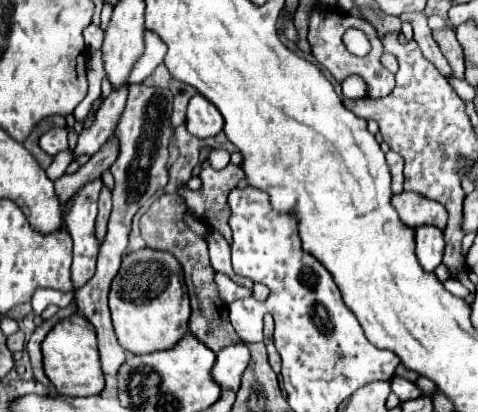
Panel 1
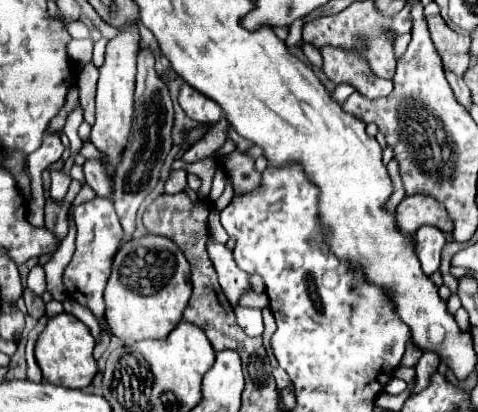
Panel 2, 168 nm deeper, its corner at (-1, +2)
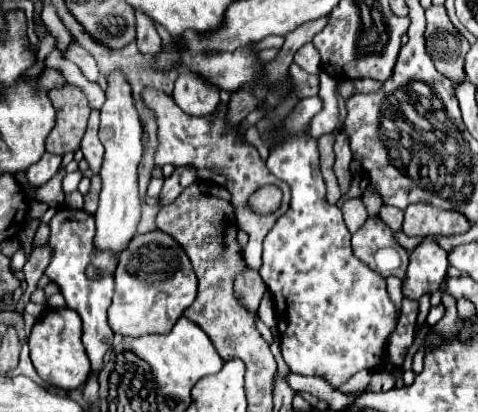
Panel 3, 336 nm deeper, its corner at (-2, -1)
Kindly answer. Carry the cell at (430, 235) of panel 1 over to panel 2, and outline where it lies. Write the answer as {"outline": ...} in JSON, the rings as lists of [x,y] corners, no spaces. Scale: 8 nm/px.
{"outline":[[[422,226],[416,232],[416,252],[418,252],[418,260],[422,264],[424,274],[432,274],[438,270],[440,266],[440,252],[446,244],[444,234],[434,228],[434,226]]]}

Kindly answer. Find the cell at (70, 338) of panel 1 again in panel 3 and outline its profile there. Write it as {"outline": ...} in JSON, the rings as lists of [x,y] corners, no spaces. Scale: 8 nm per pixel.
{"outline":[[[49,307],[31,329],[29,349],[35,371],[43,381],[53,385],[55,389],[61,391],[79,389],[83,387],[83,381],[87,381],[91,365],[85,347],[81,343],[81,319],[77,311],[71,311],[67,307],[57,307],[57,309]]]}

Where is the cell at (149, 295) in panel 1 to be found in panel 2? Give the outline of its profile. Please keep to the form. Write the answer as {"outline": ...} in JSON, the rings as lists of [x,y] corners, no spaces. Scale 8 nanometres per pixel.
{"outline":[[[142,236],[142,238],[132,238],[126,242],[118,254],[114,256],[112,264],[112,274],[106,284],[104,300],[106,300],[106,320],[110,324],[110,332],[118,336],[120,340],[164,340],[182,320],[182,314],[188,306],[190,300],[190,264],[180,252],[180,248],[164,238],[164,236]]]}

